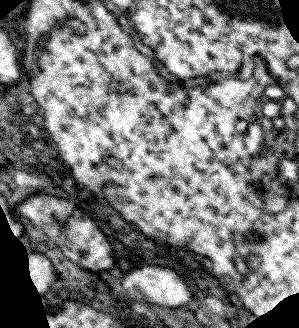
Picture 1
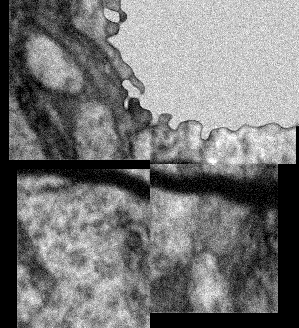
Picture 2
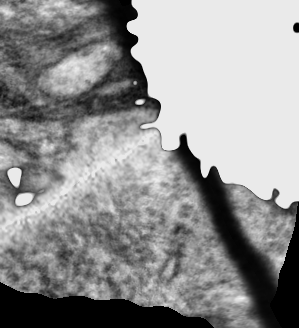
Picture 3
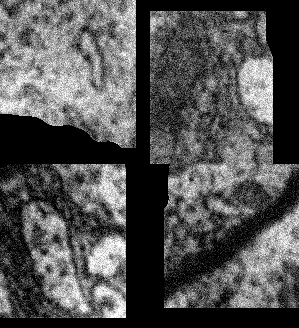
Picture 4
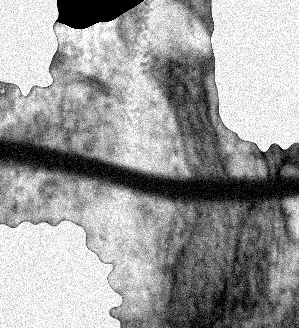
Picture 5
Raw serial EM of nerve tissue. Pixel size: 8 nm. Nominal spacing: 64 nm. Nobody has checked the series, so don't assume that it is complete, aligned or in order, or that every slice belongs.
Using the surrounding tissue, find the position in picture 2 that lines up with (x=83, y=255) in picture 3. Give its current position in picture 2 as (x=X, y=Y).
(x=157, y=147)

